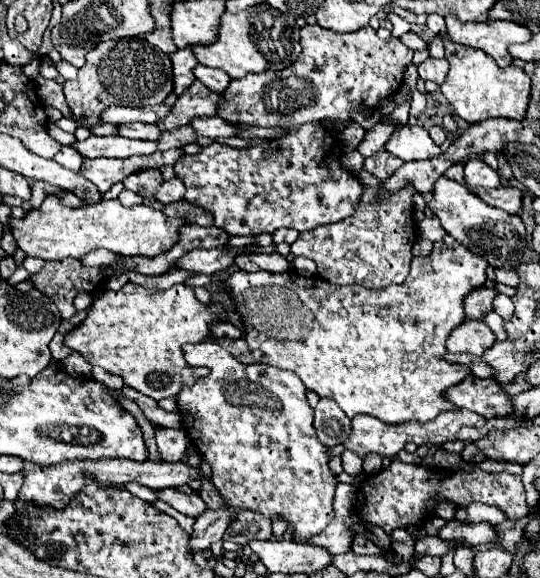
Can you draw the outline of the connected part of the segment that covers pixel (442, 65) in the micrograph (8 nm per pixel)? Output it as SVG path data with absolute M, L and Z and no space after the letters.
M429 58L427 62L419 64L417 70L419 70L419 78L423 78L425 82L435 82L437 86L443 84L443 80L447 78L447 66L449 62L443 58L443 60L437 60L437 58Z

